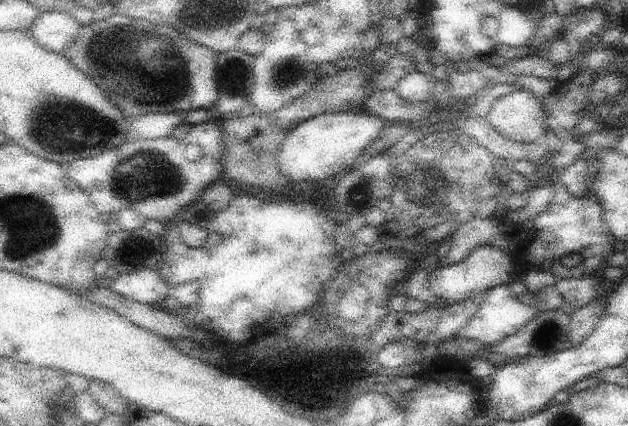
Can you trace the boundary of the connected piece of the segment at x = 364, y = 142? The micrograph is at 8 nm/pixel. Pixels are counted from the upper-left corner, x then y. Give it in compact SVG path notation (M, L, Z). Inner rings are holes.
M361 110L324 112L302 121L286 136L278 149L275 163L279 171L294 184L338 178L379 137L381 130L386 128L387 123L379 116L365 114Z

